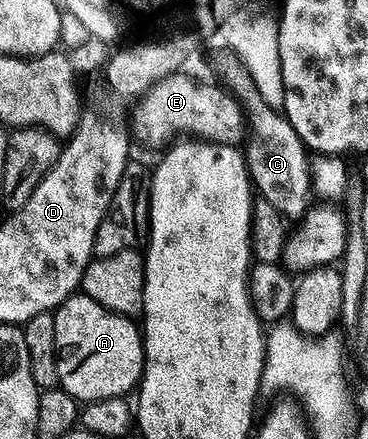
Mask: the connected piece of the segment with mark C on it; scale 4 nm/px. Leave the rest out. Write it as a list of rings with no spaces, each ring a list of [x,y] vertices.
[[[248,87],[246,91],[241,96],[241,104],[245,109],[250,135],[252,132],[255,137],[245,148],[245,159],[254,191],[288,221],[298,221],[313,204],[309,149],[282,111],[268,106],[255,88]]]

